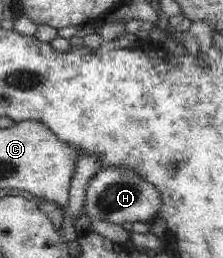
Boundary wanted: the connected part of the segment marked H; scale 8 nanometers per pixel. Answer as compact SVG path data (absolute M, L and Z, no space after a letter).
M118 168L100 170L88 182L84 197L84 211L96 219L108 223L150 222L160 209L160 192L146 184L134 170L120 172Z

